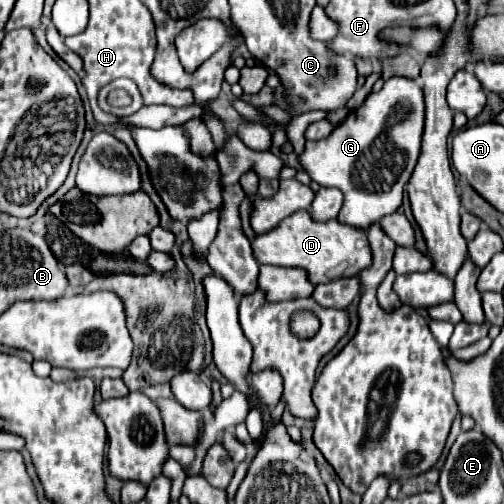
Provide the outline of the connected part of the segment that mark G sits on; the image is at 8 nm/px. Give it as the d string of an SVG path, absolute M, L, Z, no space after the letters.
M393 76L379 92L371 92L329 138L305 142L305 152L299 156L301 168L321 186L335 186L345 194L339 222L367 230L373 222L393 214L401 206L405 184L421 152L423 120L421 86L415 80Z

